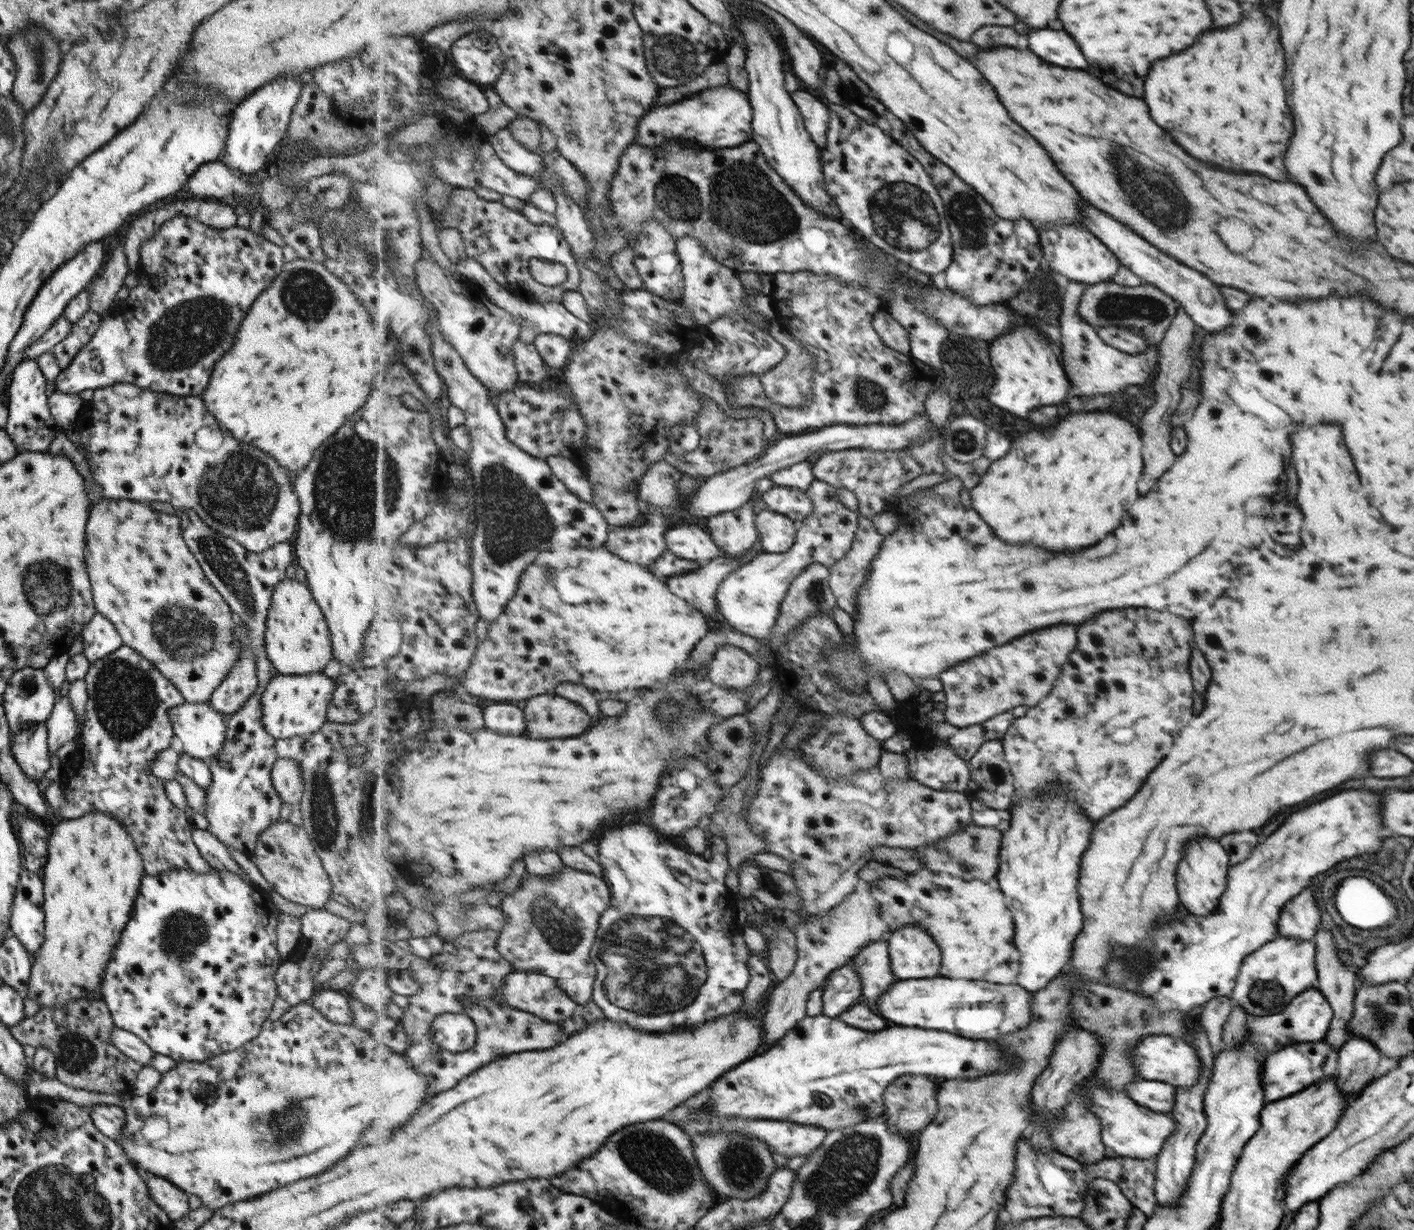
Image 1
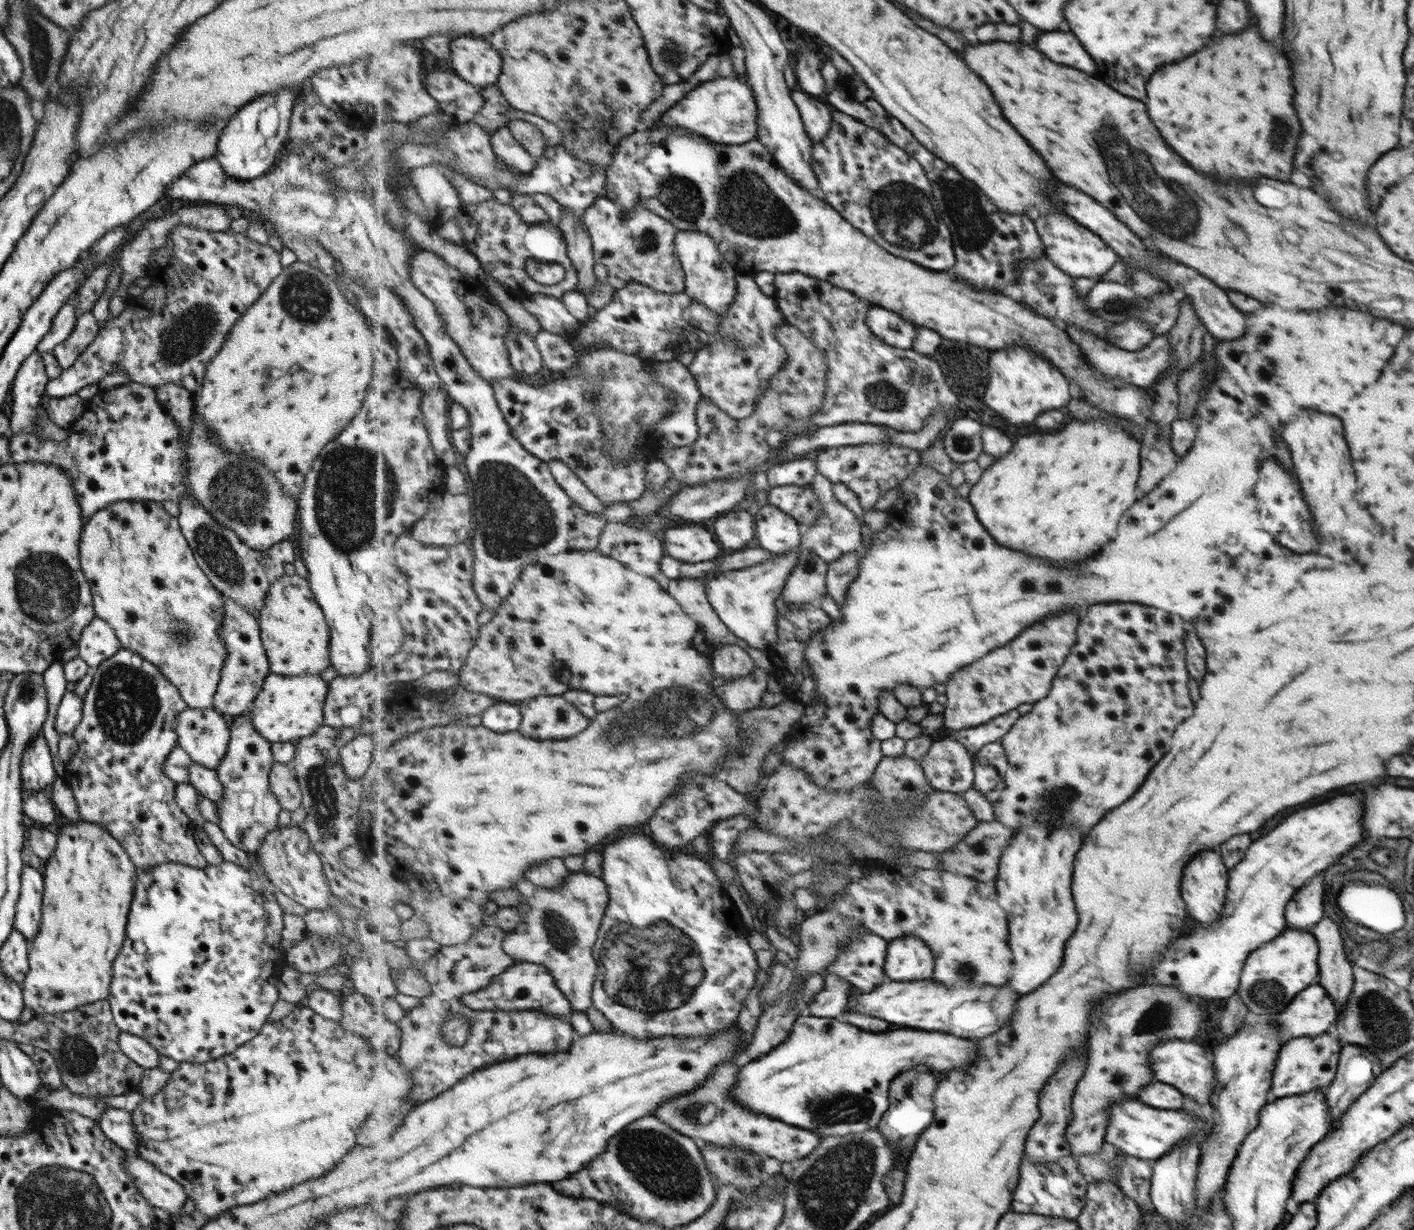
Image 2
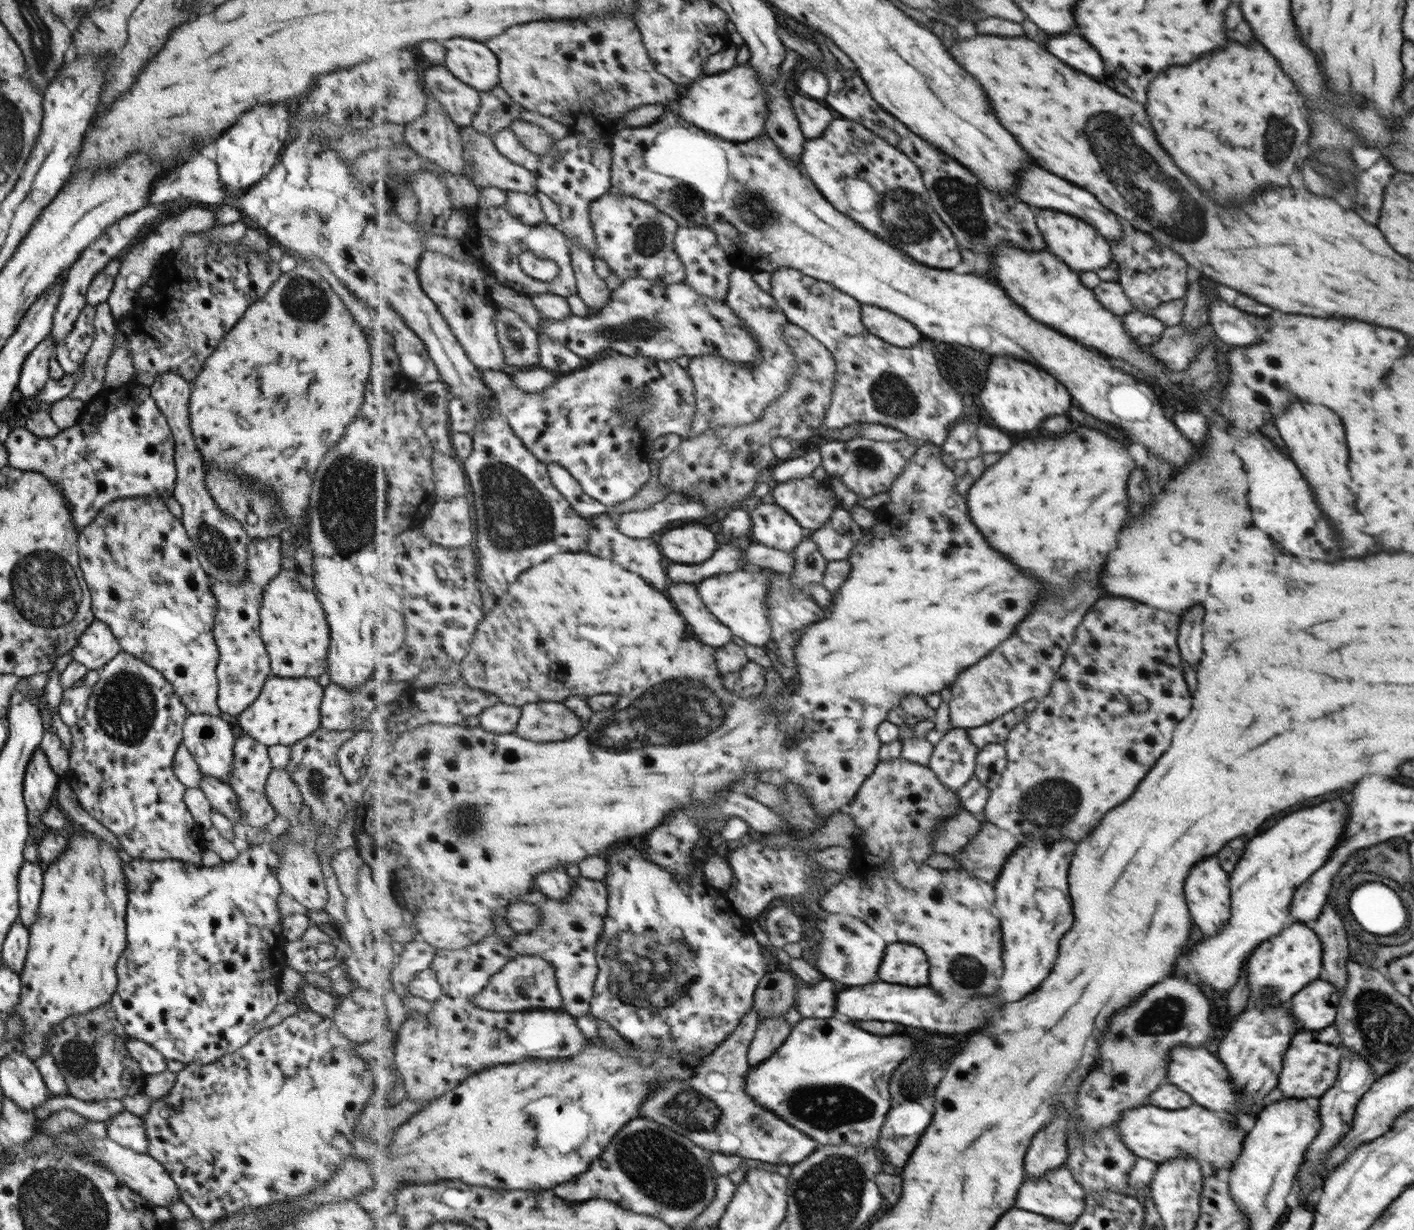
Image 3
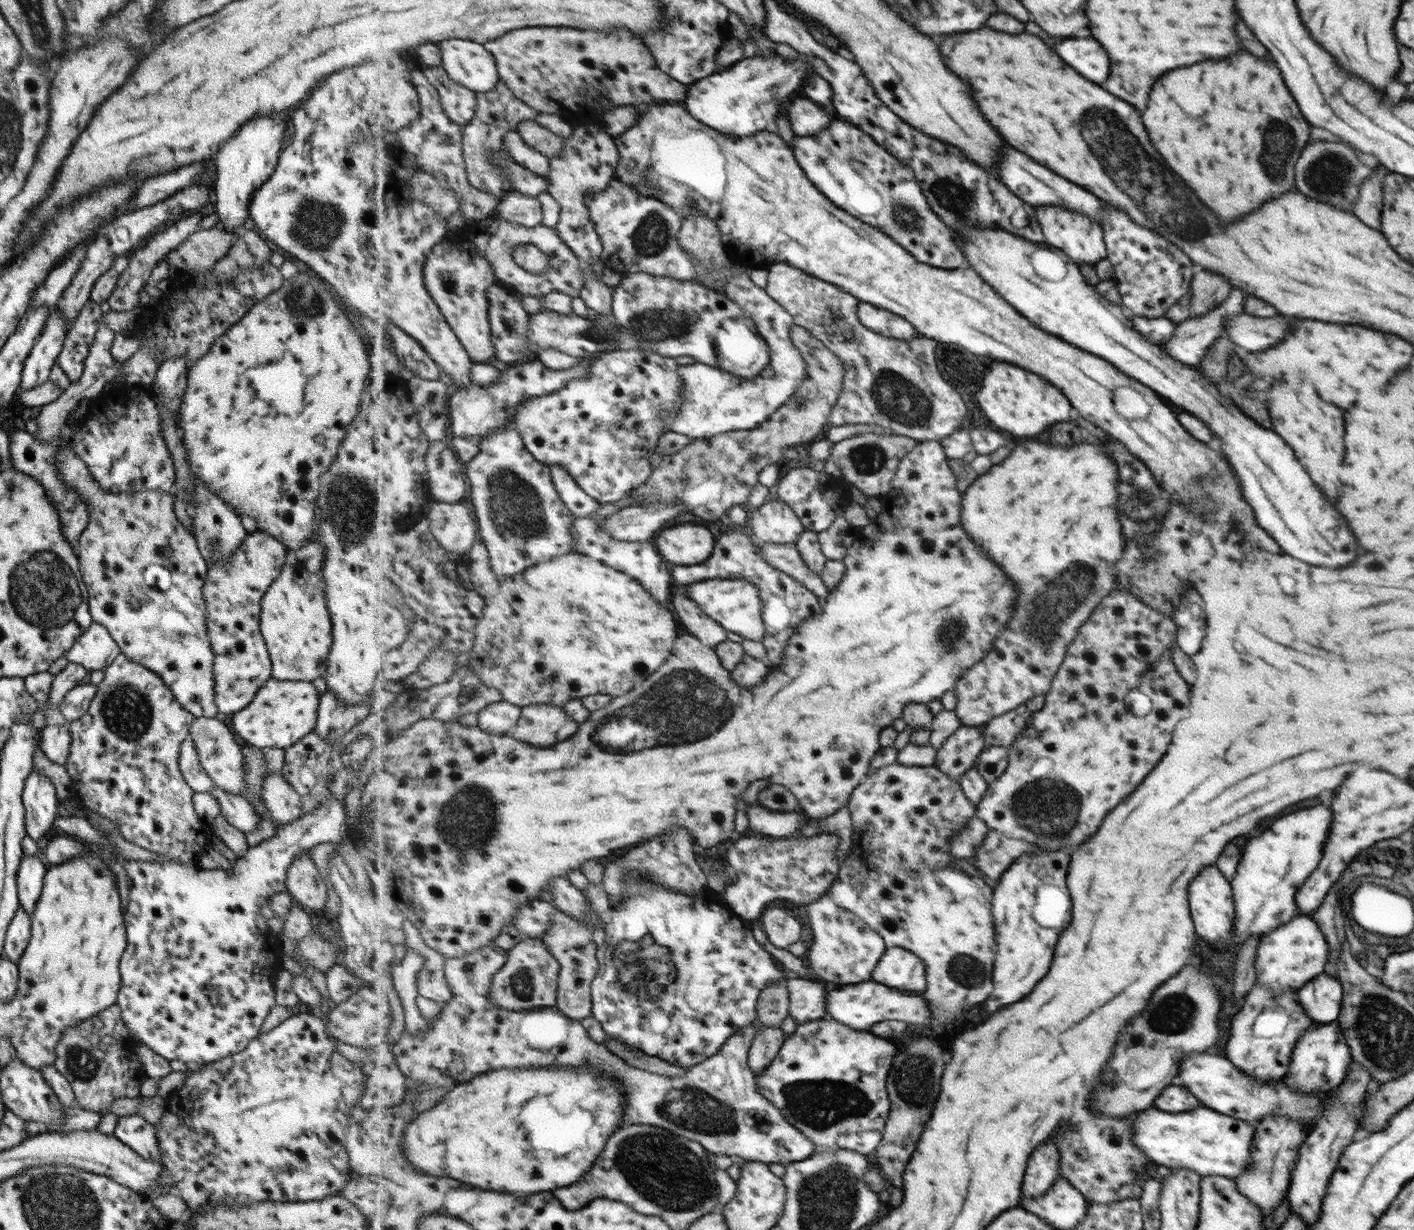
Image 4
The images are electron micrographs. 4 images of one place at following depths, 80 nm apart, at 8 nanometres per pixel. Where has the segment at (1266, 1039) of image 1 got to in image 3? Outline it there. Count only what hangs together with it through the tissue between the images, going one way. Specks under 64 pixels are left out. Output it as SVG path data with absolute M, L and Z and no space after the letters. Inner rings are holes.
M1322 977L1296 993L1288 1003L1299 1031L1321 1030L1333 1024L1341 998L1333 984Z

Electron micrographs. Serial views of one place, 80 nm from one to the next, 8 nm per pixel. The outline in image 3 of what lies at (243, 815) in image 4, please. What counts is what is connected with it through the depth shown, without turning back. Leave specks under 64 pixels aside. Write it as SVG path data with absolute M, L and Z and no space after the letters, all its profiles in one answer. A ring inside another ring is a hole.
M202 774L199 789L203 791L212 809L220 812L232 824L239 822L240 811L239 805L237 805L237 797L227 784L219 782L217 778Z

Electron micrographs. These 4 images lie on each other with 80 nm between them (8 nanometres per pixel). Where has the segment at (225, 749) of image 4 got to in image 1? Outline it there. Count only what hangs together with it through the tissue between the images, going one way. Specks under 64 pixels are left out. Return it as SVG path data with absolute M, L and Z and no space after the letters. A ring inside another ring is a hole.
M184 701L179 706L168 710L168 719L172 724L174 736L179 739L182 751L190 757L199 759L204 763L220 750L225 738L225 725L221 720L221 713L213 710L208 703L188 703Z

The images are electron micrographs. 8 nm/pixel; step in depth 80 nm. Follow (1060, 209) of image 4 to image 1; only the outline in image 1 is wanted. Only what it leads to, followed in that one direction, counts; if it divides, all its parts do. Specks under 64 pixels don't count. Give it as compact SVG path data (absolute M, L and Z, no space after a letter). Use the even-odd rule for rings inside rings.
M1083 225L1079 226L1047 226L1039 230L1042 241L1043 256L1047 268L1062 279L1063 282L1075 281L1085 285L1097 285L1108 282L1118 272L1118 257L1106 245Z

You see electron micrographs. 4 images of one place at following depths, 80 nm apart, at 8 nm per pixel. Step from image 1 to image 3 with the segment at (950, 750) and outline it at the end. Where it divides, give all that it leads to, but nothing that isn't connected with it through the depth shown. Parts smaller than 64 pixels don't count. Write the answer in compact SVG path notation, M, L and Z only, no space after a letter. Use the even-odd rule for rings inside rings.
M954 728L934 745L929 767L943 785L959 791L976 774L979 751L980 748L971 742L967 728Z

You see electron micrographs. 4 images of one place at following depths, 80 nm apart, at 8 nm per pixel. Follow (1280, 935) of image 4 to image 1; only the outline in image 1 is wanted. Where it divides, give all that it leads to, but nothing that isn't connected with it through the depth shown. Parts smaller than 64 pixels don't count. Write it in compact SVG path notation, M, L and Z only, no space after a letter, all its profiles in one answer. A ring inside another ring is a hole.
M1277 936L1245 958L1229 998L1257 1017L1277 1014L1299 993L1318 986L1317 951L1309 942Z

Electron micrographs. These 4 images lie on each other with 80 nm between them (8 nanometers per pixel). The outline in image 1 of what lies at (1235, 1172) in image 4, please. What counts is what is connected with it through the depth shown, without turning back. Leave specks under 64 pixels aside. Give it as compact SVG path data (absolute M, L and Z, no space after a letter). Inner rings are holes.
M1091 1076L1083 1078L1074 1087L1074 1089L1079 1088L1086 1098L1085 1108L1098 1118L1102 1143L1108 1152L1127 1158L1155 1158L1162 1148L1163 1141L1174 1132L1174 1119L1167 1113L1163 1114L1139 1106L1123 1091L1100 1087Z

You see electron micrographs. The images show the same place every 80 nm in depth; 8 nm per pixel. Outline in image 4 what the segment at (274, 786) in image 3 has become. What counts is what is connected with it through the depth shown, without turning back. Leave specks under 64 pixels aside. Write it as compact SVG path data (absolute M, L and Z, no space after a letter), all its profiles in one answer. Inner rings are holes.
M279 772L264 778L260 794L268 811L267 818L275 825L292 824L303 816L300 796L282 780Z

